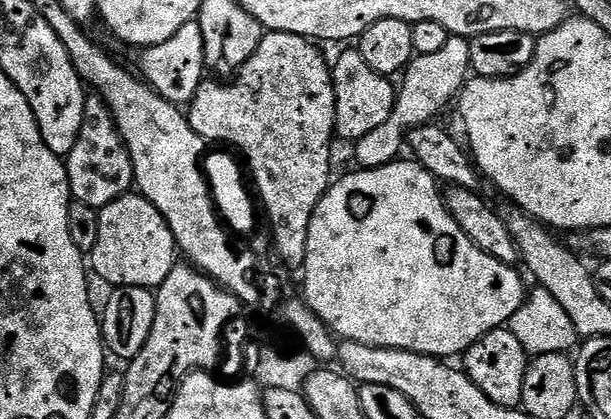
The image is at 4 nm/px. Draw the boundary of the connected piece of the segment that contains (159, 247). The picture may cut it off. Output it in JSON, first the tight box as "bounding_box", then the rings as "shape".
{"bounding_box":[88,193,176,289],"shape":[[[127,193],[116,201],[101,208],[100,233],[96,240],[96,249],[88,252],[88,263],[94,271],[115,287],[144,287],[157,289],[166,280],[168,273],[176,266],[176,244],[172,237],[172,229],[168,229],[168,221],[141,195]]]}

